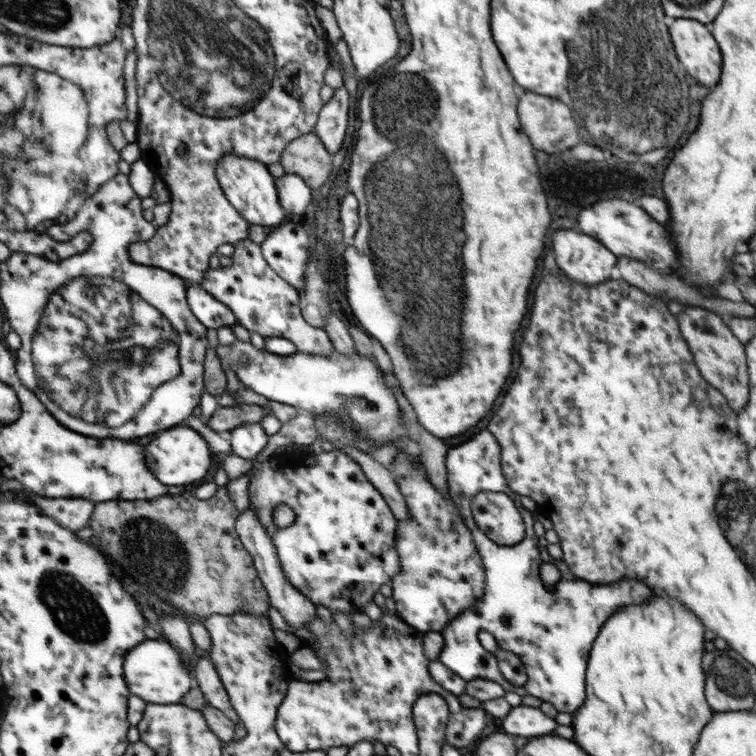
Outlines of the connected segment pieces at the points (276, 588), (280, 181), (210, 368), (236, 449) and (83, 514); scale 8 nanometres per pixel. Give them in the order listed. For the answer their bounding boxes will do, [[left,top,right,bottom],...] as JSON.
[[235,504,315,630],[275,173,310,218],[203,329,227,398],[230,422,268,460],[30,495,94,531]]

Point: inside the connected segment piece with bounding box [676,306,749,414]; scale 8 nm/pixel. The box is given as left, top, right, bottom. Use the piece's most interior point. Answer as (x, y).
(719, 356)

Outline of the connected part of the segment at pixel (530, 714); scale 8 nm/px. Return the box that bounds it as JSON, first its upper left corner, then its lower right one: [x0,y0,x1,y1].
[502,706,556,736]

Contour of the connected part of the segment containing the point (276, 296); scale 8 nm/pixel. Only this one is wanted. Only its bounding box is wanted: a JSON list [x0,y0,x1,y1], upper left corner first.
[200,238,334,355]

